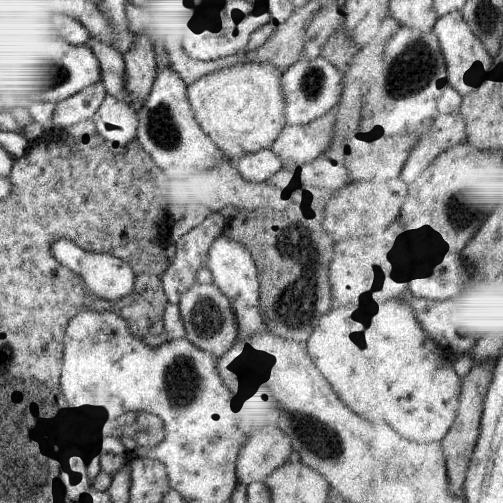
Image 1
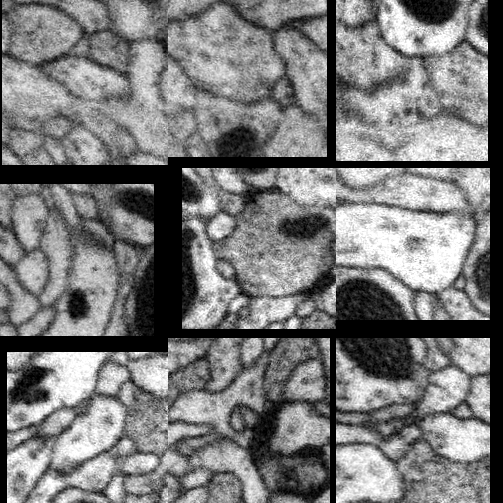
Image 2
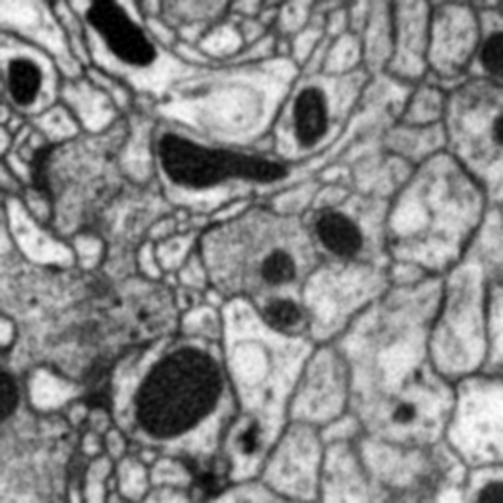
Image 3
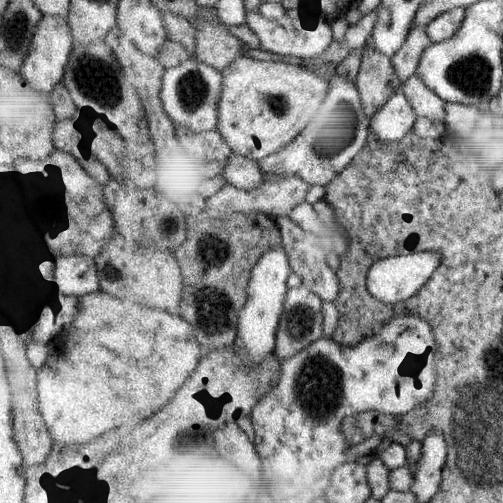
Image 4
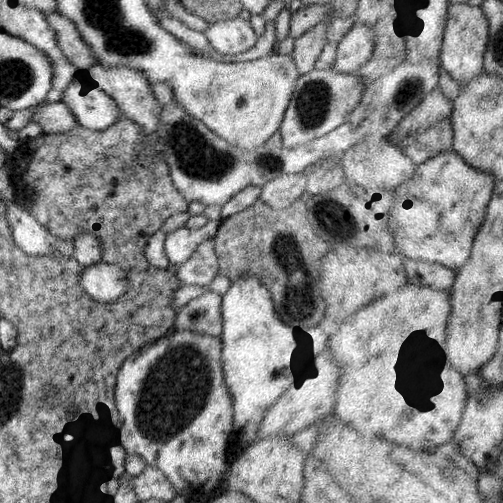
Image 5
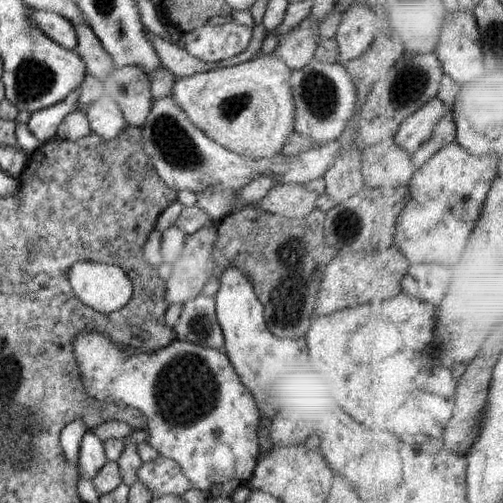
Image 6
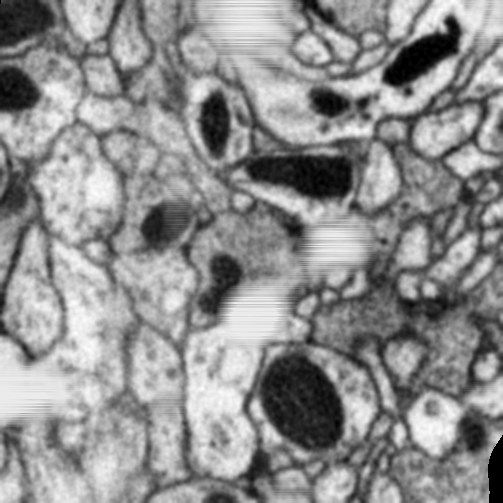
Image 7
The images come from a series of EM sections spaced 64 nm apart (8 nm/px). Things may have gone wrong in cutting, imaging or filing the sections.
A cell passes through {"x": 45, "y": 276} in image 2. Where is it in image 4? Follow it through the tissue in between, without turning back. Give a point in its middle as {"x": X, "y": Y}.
{"x": 308, "y": 38}

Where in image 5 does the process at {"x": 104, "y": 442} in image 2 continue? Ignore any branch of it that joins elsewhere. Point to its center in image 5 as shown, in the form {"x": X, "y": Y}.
{"x": 93, "y": 107}

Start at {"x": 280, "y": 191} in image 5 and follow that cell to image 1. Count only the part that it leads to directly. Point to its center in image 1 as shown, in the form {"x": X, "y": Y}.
{"x": 217, "y": 189}

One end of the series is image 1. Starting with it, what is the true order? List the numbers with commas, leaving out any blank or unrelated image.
1, 4, 6, 5, 3, 7, 2

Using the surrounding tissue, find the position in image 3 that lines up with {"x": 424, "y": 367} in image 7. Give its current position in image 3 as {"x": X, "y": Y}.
{"x": 61, "y": 337}

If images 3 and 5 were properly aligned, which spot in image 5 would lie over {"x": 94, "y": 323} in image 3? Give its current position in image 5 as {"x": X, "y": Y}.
{"x": 96, "y": 322}

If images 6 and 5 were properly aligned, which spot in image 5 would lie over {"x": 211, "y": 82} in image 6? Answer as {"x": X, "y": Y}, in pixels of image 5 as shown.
{"x": 223, "y": 75}

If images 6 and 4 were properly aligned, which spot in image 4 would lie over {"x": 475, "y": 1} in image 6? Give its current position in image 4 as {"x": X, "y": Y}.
{"x": 37, "y": 4}

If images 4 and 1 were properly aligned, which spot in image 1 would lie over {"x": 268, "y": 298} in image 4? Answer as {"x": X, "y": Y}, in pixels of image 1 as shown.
{"x": 237, "y": 295}

